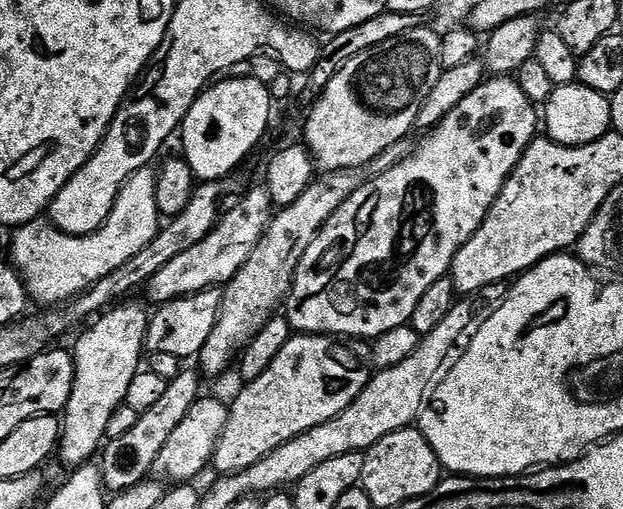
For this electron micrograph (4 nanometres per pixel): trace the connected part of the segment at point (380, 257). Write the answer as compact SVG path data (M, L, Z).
M496 76L493 78L483 79L483 82L480 86L476 86L476 90L472 90L472 94L468 94L468 98L464 98L464 102L460 102L460 106L456 106L456 110L452 110L452 114L448 114L448 118L444 118L442 121L438 123L438 127L433 129L429 133L430 140L426 140L423 144L419 143L417 147L415 147L414 152L409 156L407 160L404 162L400 162L396 166L392 166L392 170L388 170L384 174L380 174L379 176L375 176L373 180L367 182L363 188L358 188L356 190L356 194L352 194L352 198L348 198L348 202L344 202L339 208L336 210L336 214L332 214L332 218L328 218L328 222L324 227L320 229L314 235L314 241L312 242L312 246L308 246L308 250L304 250L304 258L300 258L300 262L298 263L298 268L294 272L294 281L292 282L292 286L290 287L290 292L285 298L284 301L284 315L286 320L290 323L291 329L295 333L298 334L309 334L311 336L332 336L335 338L350 338L346 336L363 336L367 342L373 341L380 334L388 334L388 330L396 330L400 326L404 326L405 324L409 324L410 319L412 318L412 310L416 310L416 302L420 302L420 298L424 298L424 290L428 290L428 286L432 286L432 282L436 282L441 278L441 276L447 275L450 270L450 263L454 261L456 258L456 254L459 250L462 249L463 246L468 242L468 238L472 238L472 234L476 234L476 230L482 225L484 222L484 218L488 214L488 210L494 205L496 202L496 198L500 194L500 190L504 186L504 182L509 178L512 174L512 170L517 164L520 162L520 158L524 154L524 150L528 145L535 140L535 138L539 135L540 132L540 112L539 109L533 104L532 101L529 100L528 97L524 94L522 90L520 90L520 86L518 85L517 79L508 77L508 76Z

